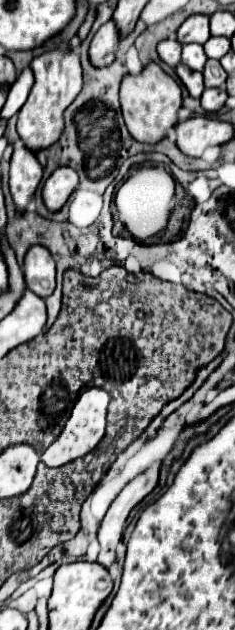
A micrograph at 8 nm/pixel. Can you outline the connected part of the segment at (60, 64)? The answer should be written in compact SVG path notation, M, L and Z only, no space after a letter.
M55 47L51 51L41 53L31 61L31 71L35 77L35 83L31 87L31 93L25 101L25 105L19 111L17 131L21 135L21 141L31 151L47 149L53 145L63 131L63 111L71 105L71 101L79 95L83 79L81 79L81 65L79 55L73 53L71 47Z

